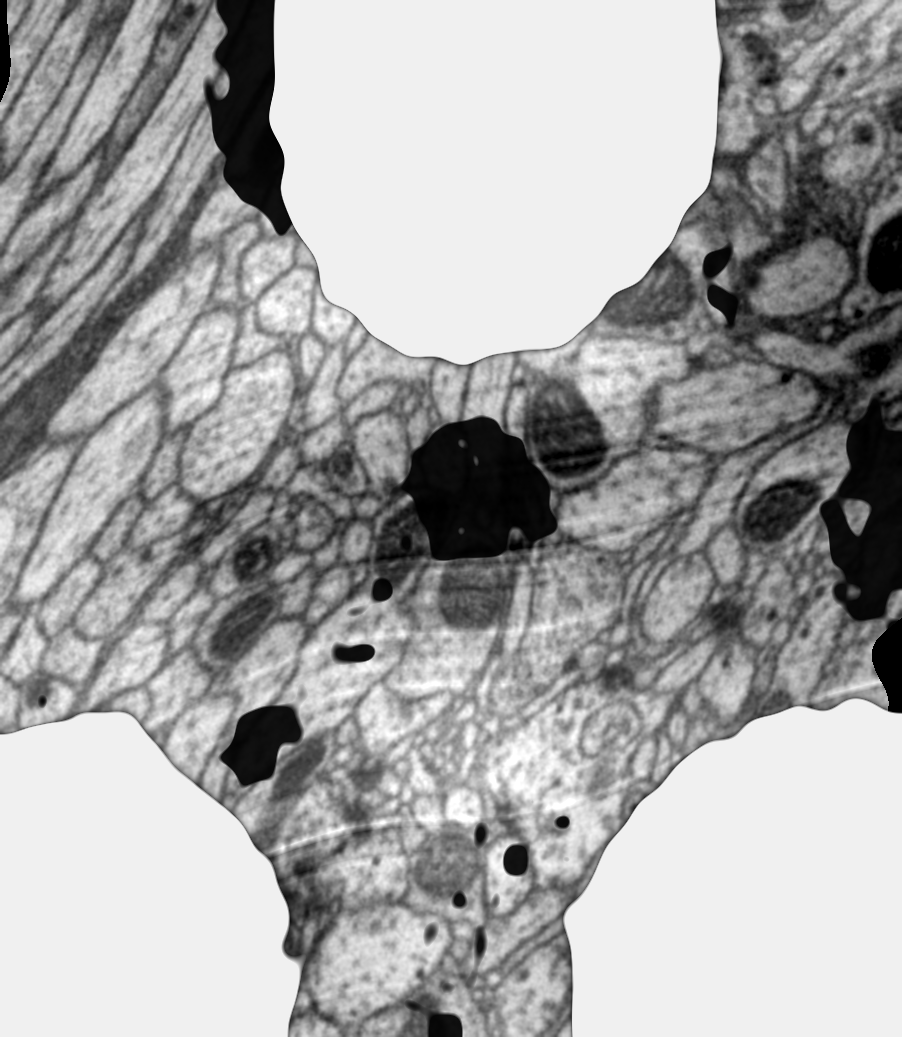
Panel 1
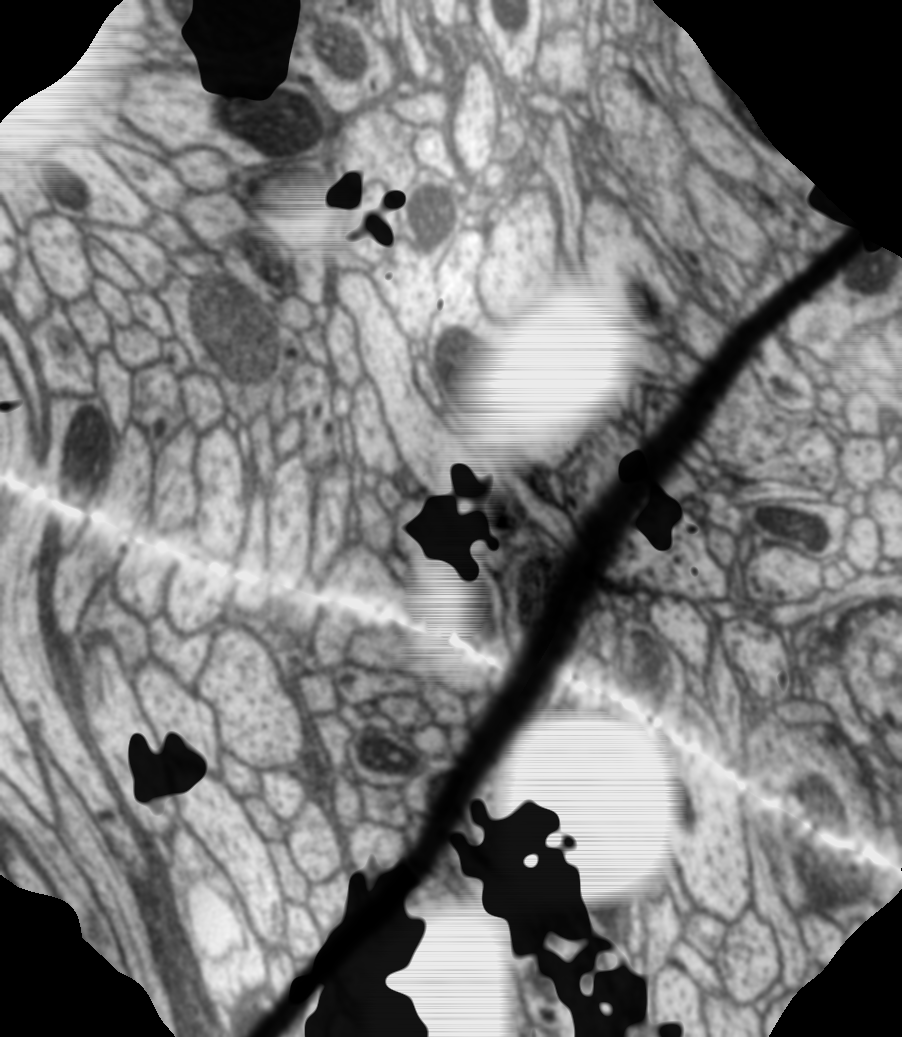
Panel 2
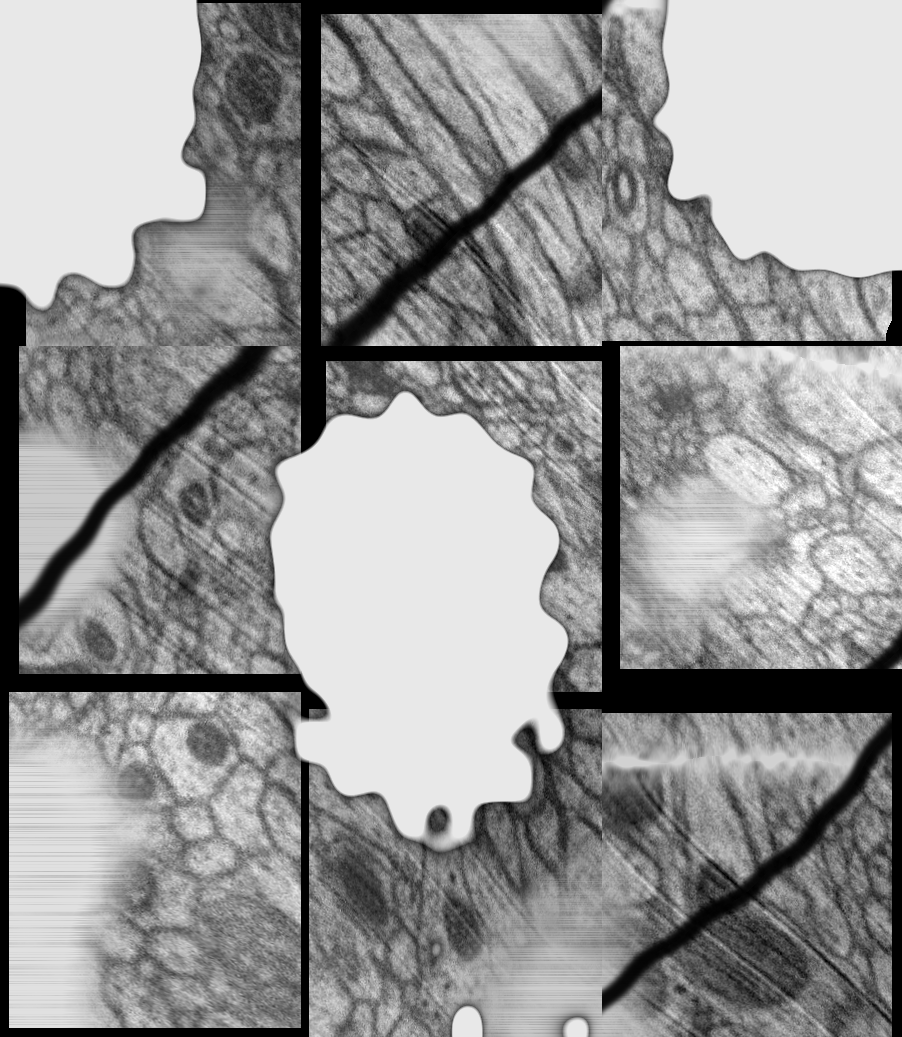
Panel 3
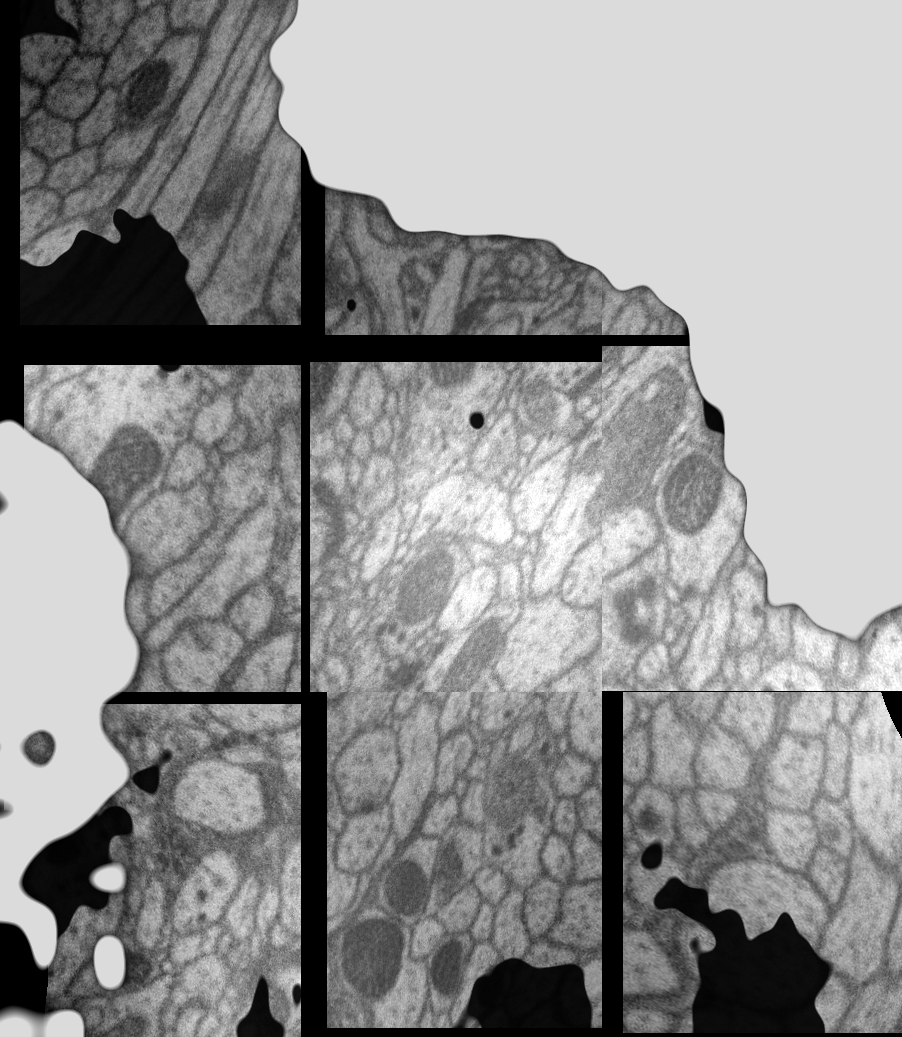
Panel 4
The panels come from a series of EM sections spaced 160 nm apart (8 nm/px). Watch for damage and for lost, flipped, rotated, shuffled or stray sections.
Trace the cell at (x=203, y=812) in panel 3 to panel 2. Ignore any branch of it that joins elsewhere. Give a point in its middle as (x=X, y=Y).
(x=167, y=231)

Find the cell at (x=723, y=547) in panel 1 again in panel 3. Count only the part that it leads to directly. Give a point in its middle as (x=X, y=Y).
(x=808, y=496)

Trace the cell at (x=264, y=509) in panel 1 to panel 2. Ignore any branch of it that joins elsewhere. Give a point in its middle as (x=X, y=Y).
(x=333, y=732)

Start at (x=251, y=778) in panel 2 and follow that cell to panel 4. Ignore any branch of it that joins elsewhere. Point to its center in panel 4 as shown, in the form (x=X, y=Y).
(x=827, y=874)

